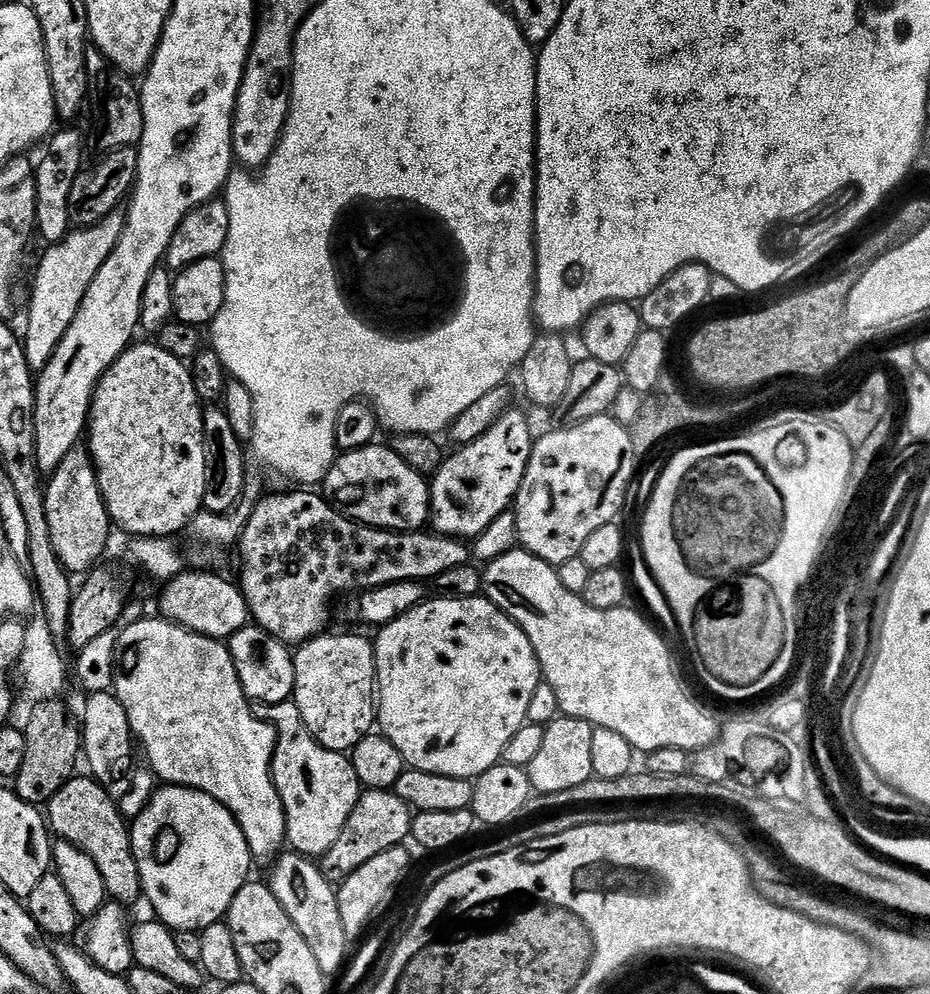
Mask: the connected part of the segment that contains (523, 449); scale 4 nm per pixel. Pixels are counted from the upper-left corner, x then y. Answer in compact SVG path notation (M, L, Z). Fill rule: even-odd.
M509 410L501 414L492 423L484 436L479 436L472 444L465 444L452 457L450 455L443 464L436 469L430 480L431 513L430 528L433 533L441 536L457 538L474 538L498 518L498 514L509 511L516 499L516 492L520 489L520 482L528 469L528 458L532 453L534 435L528 420L520 412Z

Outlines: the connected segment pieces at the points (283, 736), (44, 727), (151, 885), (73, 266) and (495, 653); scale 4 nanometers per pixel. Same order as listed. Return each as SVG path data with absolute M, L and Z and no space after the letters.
M295 702L262 704L255 709L259 720L276 729L276 749L272 755L272 780L286 810L287 843L291 851L319 858L334 846L346 818L362 795L362 785L345 753L326 750L308 733Z
M57 698L38 703L31 711L30 722L22 727L25 754L14 777L14 791L27 804L47 805L74 776L72 767L81 755L81 736L77 721L68 717L68 708L62 701L63 699Z
M160 786L155 789L145 809L131 821L130 824L130 847L132 850L132 859L136 862L136 873L140 875L140 890L143 899L148 899L148 904L153 908L155 919L165 924L167 928L171 928L176 932L190 932L210 926L211 924L221 923L227 917L228 907L234 902L234 898L238 894L238 890L246 882L248 871L254 867L254 861L246 838L242 834L242 830L238 826L238 822L230 814L230 810L226 810L226 806L222 806L214 798L210 798L210 794L199 792L193 788L182 788L179 786Z
M115 210L97 224L69 231L57 244L43 249L44 257L36 268L36 281L32 284L32 297L28 300L28 321L24 324L24 336L22 332L22 347L29 368L39 370L49 361L62 334L74 318L90 282L96 277L96 271L114 250L123 230L121 213Z
M483 595L462 598L461 600L445 600L428 598L408 612L402 613L397 620L383 625L375 633L374 649L376 652L376 679L374 681L374 703L376 706L376 724L379 731L402 754L408 768L417 768L430 774L446 774L454 778L472 780L496 764L501 763L506 742L518 734L528 718L530 698L534 698L534 690L542 683L540 663L534 654L534 646L530 646L530 638L512 621L498 606L485 600Z

